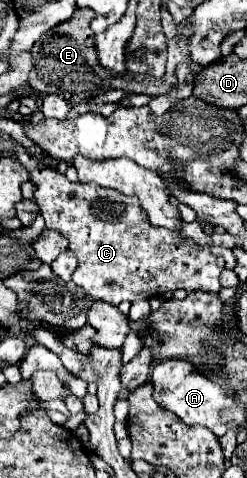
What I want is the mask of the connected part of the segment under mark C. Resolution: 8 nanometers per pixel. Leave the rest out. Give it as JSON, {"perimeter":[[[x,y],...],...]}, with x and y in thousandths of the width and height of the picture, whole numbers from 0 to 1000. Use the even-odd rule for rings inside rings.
{"perimeter":[[[81,303],[65,308],[65,324],[81,324],[81,333],[105,333],[105,349],[121,358],[121,370],[146,383],[138,416],[162,429],[186,475],[235,483],[243,492],[259,492],[275,500],[275,508],[283,508],[275,521],[316,542],[316,563],[291,575],[291,588],[308,596],[324,596],[364,621],[413,626],[413,630],[429,630],[445,638],[478,638],[486,630],[526,630],[534,634],[534,630],[559,630],[559,626],[591,626],[615,613],[656,617],[680,600],[623,600],[632,609],[599,609],[615,596],[640,596],[623,588],[640,571],[664,571],[664,575],[688,579],[688,592],[680,592],[688,600],[704,596],[704,605],[753,605],[753,613],[883,609],[891,605],[883,579],[891,579],[891,567],[907,563],[907,542],[866,538],[850,529],[850,521],[794,517],[794,508],[761,508],[761,500],[721,496],[688,479],[607,471],[599,454],[583,450],[583,441],[575,441],[567,425],[551,425],[551,416],[518,416],[510,408],[486,408],[478,400],[413,395],[413,391],[389,391],[372,383],[364,387],[291,383],[259,366],[243,366],[227,354],[170,349],[138,333],[89,328],[89,324],[105,324],[105,316]]]}

